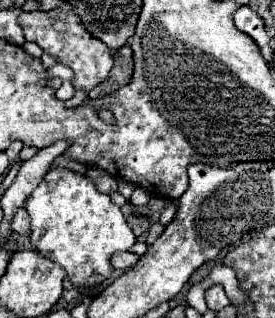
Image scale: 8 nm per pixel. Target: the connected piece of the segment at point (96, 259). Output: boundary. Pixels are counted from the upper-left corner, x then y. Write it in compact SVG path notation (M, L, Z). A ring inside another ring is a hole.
M52 168L44 182L32 192L24 206L32 220L32 244L38 252L58 262L72 286L94 288L110 278L110 256L116 250L128 250L136 238L126 218L108 194L98 192L88 176L68 168Z

